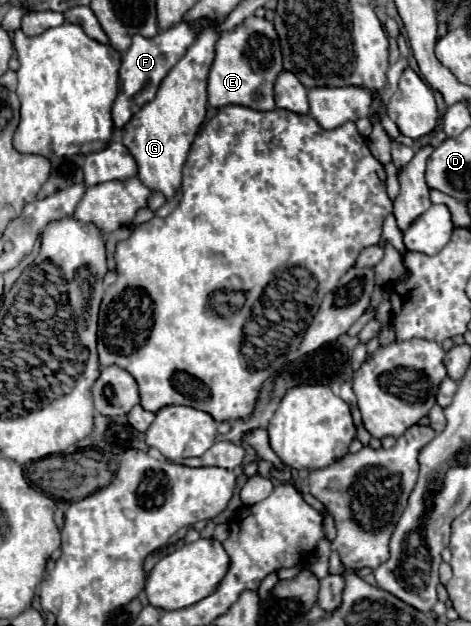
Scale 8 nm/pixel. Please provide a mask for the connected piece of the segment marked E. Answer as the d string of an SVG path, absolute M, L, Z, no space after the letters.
M250 16L216 40L216 58L208 74L208 102L214 108L238 104L262 112L274 110L274 80L280 72L282 54L274 26L264 18Z

